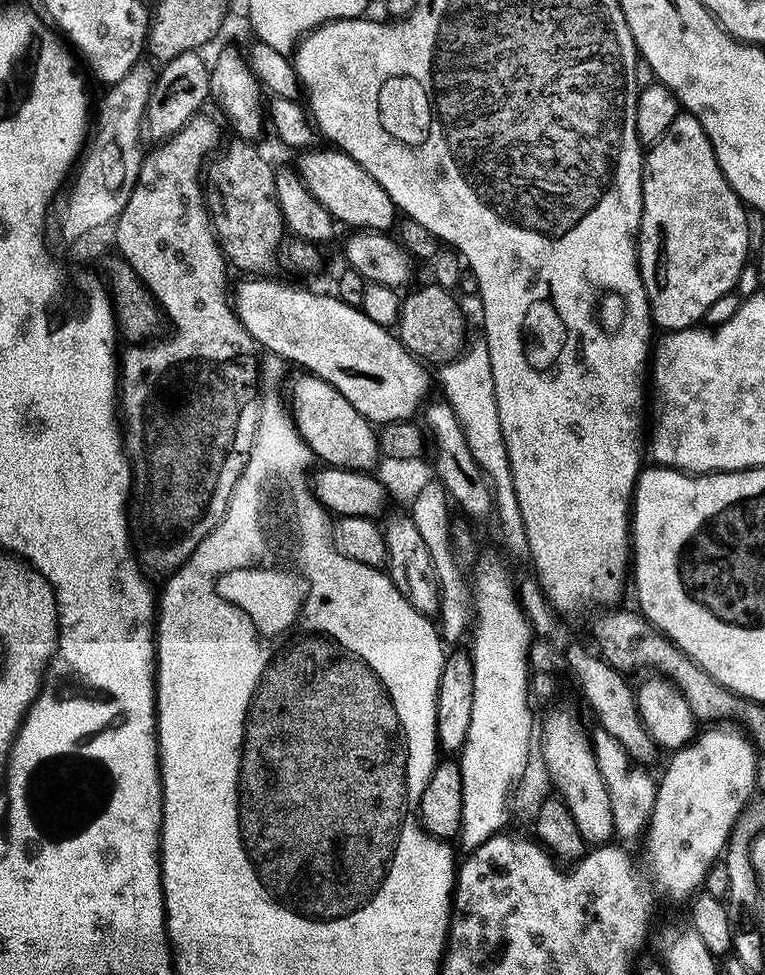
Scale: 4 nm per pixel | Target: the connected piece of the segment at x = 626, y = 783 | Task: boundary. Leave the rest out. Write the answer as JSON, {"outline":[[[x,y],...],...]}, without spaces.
{"outline":[[[596,730],[596,733],[591,733],[590,739],[592,741],[592,752],[596,756],[598,762],[598,770],[602,774],[604,779],[604,785],[608,791],[608,797],[610,798],[610,810],[614,814],[614,833],[621,841],[624,840],[636,840],[645,835],[648,820],[652,816],[654,810],[654,802],[656,801],[656,786],[657,781],[652,780],[652,776],[647,772],[647,767],[641,766],[639,763],[634,762],[632,756],[629,755],[627,749],[623,747],[615,739],[615,737],[604,732],[603,730]]]}

